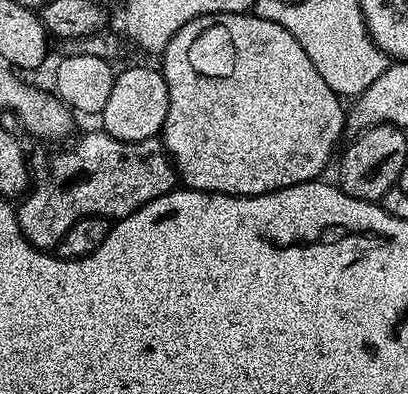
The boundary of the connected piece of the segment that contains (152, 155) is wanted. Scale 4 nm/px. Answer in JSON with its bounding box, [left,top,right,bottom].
[16,132,178,250]

